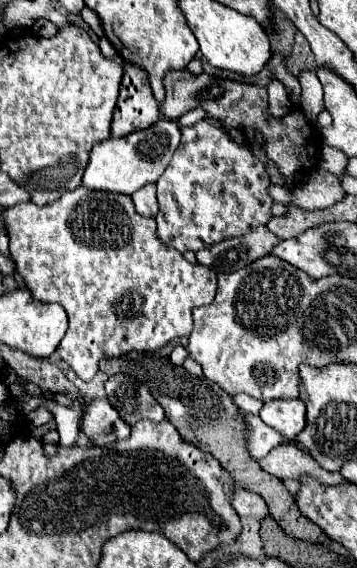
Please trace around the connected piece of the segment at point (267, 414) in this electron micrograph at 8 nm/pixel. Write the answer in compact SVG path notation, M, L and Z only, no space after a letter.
M300 399L266 401L260 417L284 439L294 439L306 425L306 405Z

